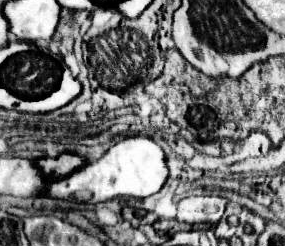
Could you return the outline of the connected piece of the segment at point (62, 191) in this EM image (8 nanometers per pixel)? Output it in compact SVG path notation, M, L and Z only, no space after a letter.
M132 136L124 138L118 144L114 144L100 160L88 162L86 166L78 168L74 174L68 174L66 178L50 182L50 190L46 190L48 196L52 198L62 198L70 202L106 202L112 198L148 198L152 194L158 194L162 186L168 180L168 164L166 164L166 152L148 136Z

